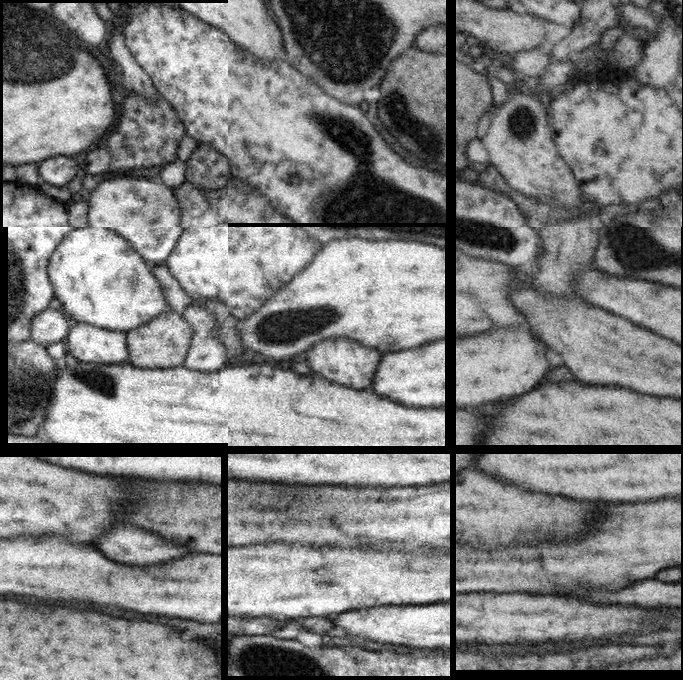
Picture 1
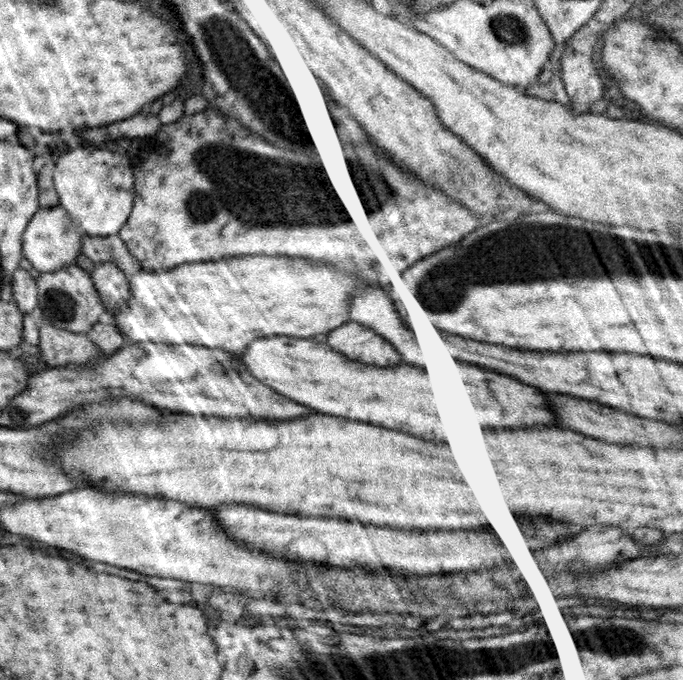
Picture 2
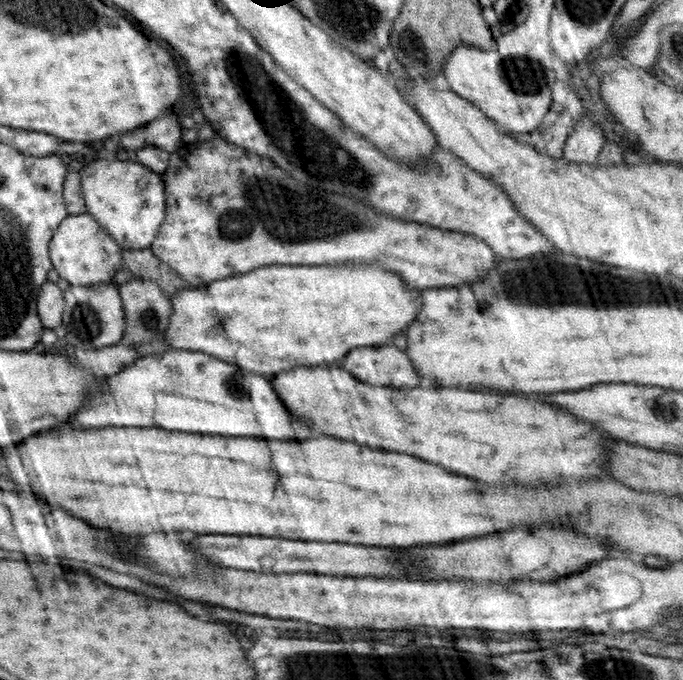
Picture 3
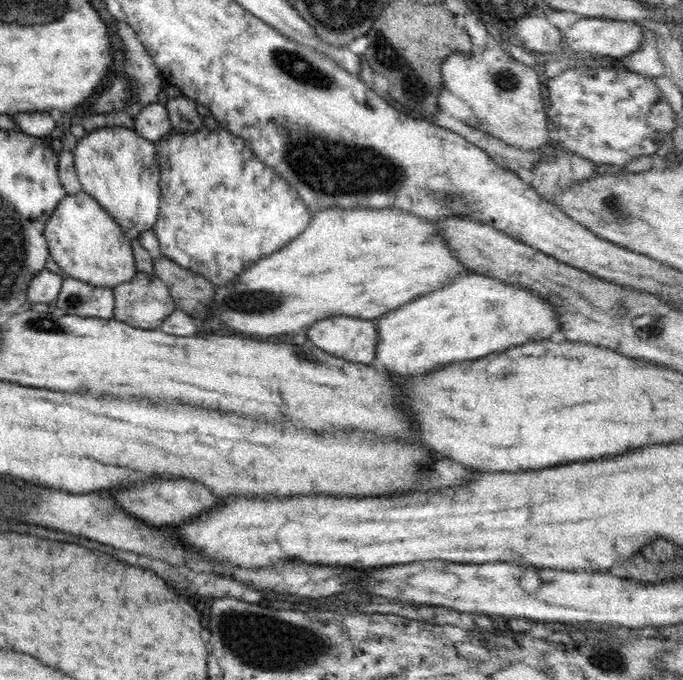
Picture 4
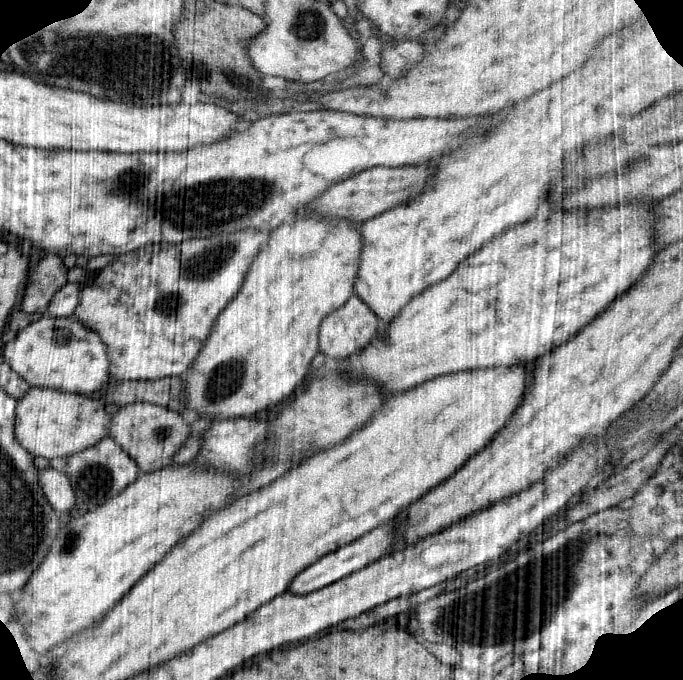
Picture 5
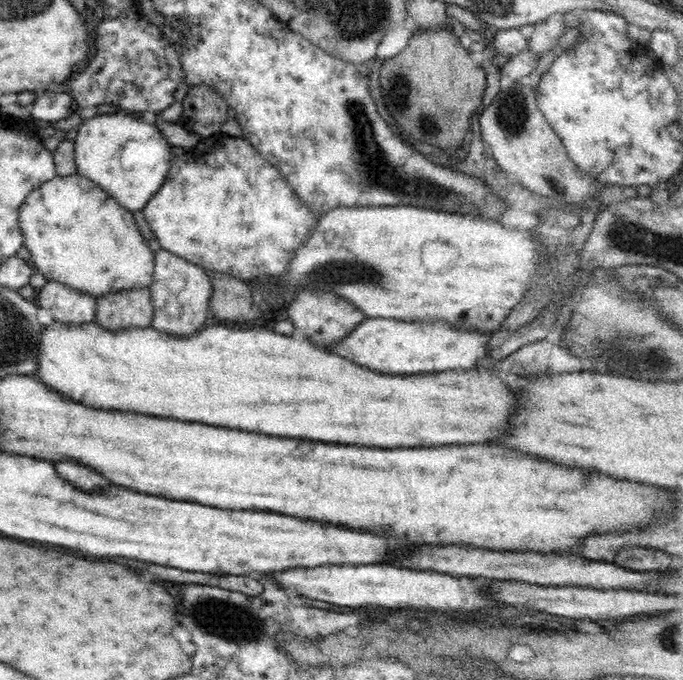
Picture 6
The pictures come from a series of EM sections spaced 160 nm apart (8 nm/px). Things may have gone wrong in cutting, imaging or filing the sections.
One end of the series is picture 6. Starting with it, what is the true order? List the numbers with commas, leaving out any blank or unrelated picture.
6, 1, 4, 5, 3, 2

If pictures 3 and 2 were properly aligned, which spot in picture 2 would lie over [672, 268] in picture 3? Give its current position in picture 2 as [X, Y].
[667, 232]

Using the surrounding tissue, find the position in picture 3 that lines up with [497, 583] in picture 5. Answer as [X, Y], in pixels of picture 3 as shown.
[327, 652]

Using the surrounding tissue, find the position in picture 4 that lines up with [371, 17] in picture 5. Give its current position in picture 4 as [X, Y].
[570, 100]

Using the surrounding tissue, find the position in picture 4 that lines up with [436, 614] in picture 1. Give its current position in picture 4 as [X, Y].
[404, 572]

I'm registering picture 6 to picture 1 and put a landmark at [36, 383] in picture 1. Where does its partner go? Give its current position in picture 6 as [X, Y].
[5, 331]

